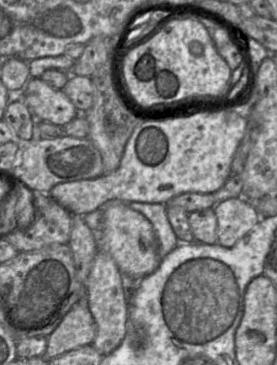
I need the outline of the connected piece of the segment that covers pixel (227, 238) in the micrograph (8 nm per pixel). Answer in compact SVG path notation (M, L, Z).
M244 197L218 202L213 208L217 218L217 243L230 248L260 221L254 204Z

